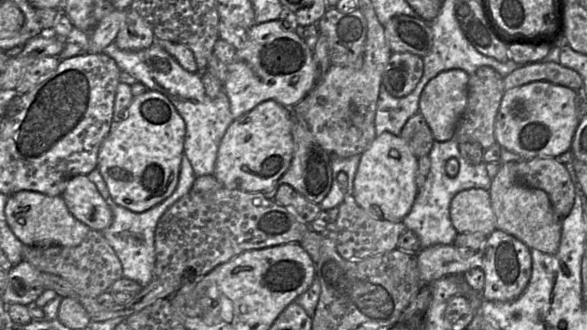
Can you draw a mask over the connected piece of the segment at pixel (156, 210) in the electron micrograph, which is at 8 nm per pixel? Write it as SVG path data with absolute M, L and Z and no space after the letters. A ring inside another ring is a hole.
M183 153L177 187L173 194L166 200L142 213L134 213L116 204L110 203L113 222L102 234L113 248L122 264L123 278L136 281L142 288L150 283L155 268L154 238L159 219L169 207L192 189L195 179L196 176L194 175L192 165Z

